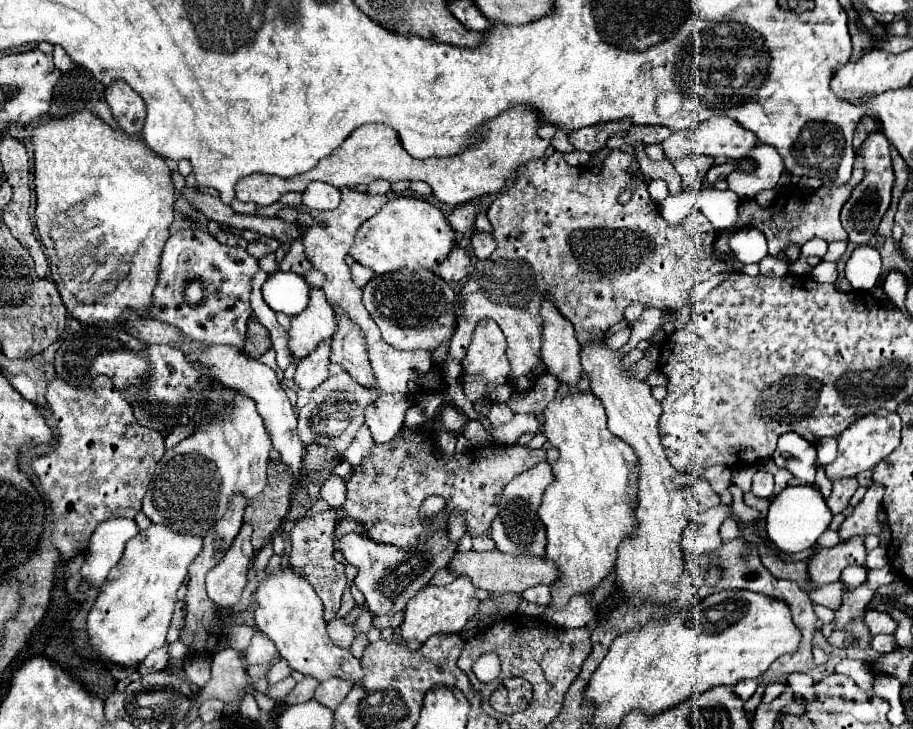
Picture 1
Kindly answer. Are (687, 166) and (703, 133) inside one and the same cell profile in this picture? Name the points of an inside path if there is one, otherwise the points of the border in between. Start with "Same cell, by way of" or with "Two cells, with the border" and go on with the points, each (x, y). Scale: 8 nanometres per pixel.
Two cells, with the border (673, 161), (681, 157), (692, 155), (706, 155), (714, 158)

